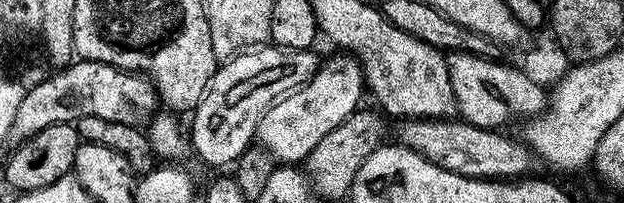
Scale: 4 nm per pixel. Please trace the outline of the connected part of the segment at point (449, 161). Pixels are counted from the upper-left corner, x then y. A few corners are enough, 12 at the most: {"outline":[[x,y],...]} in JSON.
{"outline":[[461,118],[403,119],[397,143],[452,174],[522,178],[525,143]]}

